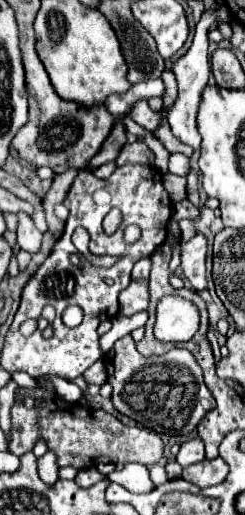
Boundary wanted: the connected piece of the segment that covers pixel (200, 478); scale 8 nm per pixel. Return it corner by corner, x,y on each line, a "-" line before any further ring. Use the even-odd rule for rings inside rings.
216,457
216,459
204,459
202,463
194,463
190,467
184,469
182,477
190,483
194,483
196,487
210,487
210,485
218,485
226,479
228,475
228,465

